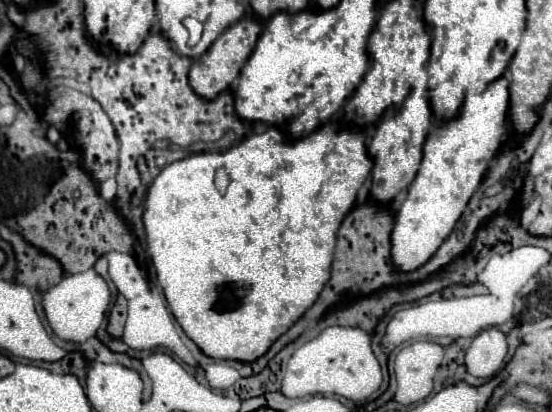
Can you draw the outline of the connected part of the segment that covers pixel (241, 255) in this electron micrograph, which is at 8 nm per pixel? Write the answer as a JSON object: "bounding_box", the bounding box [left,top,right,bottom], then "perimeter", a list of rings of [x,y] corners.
{"bounding_box":[142,123,372,363],"perimeter":[[[330,123],[330,125],[322,125],[320,129],[316,129],[314,133],[306,135],[306,137],[294,139],[294,143],[286,135],[282,135],[280,129],[268,127],[266,131],[244,139],[240,145],[234,145],[232,149],[228,149],[224,153],[194,153],[194,155],[188,155],[186,159],[166,165],[160,171],[160,175],[148,187],[146,201],[144,201],[142,223],[144,223],[144,231],[146,231],[148,253],[158,271],[158,283],[164,291],[164,297],[170,305],[172,315],[176,317],[176,321],[180,323],[184,333],[200,347],[200,351],[204,355],[208,355],[212,359],[230,359],[230,361],[252,363],[258,357],[262,357],[272,347],[272,343],[278,337],[282,337],[316,303],[320,291],[324,289],[324,285],[330,279],[330,263],[332,263],[332,253],[336,247],[338,229],[340,229],[344,217],[354,207],[358,189],[364,185],[366,177],[370,175],[370,169],[372,169],[372,161],[364,147],[364,135],[356,129],[348,129],[348,127],[340,127],[338,123]]]}

